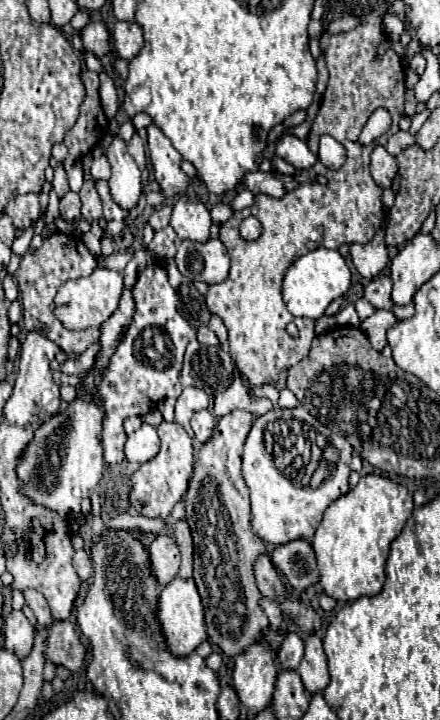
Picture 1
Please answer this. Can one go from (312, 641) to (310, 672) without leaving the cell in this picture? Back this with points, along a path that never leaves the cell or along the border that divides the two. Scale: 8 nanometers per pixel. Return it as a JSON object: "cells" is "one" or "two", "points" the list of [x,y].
{"cells":"one","points":[[313,654],[317,674]]}

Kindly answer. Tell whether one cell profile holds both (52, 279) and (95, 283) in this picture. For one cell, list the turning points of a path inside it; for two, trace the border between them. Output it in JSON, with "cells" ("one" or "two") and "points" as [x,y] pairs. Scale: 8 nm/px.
{"cells":"two","points":[[98,268],[91,275],[68,280],[56,294],[54,300],[56,310],[54,312],[67,329],[82,331],[88,328],[99,328]]}

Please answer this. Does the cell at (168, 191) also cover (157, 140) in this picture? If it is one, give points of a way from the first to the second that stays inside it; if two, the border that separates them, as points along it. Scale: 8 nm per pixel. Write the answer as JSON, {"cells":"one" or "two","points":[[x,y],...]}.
{"cells":"one","points":[[167,181]]}

